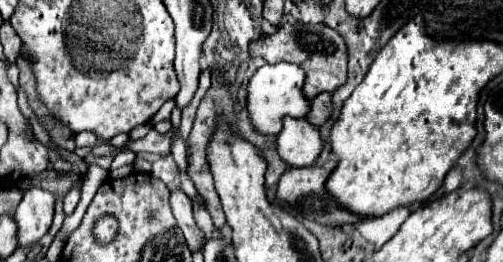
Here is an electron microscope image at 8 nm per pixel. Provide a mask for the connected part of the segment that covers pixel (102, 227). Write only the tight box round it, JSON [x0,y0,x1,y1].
[95,215,118,242]

